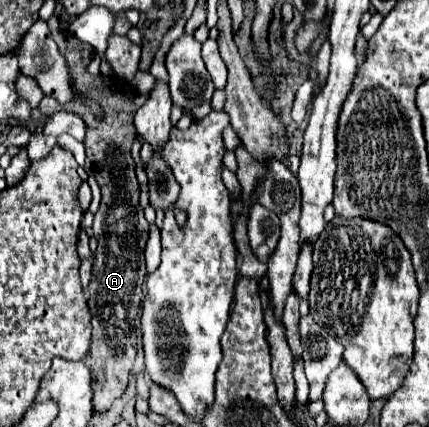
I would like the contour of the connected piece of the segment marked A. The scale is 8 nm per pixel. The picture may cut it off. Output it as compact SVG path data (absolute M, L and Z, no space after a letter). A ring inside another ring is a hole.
M50 25L52 37L58 45L58 51L62 57L66 57L68 61L68 71L70 71L70 85L74 87L74 91L80 95L70 103L58 103L54 97L44 95L40 101L40 111L50 115L56 111L70 111L70 113L78 113L84 121L86 121L86 173L92 175L102 191L102 201L100 207L94 215L94 237L98 241L98 249L94 255L94 263L92 263L92 281L88 285L88 307L92 313L92 345L90 345L90 369L94 373L94 411L106 411L110 409L110 405L114 403L114 399L118 399L126 385L128 385L128 375L132 369L132 363L136 359L136 317L140 315L142 309L142 297L144 297L144 279L146 279L146 265L144 265L144 245L148 239L148 221L144 217L144 211L140 207L140 187L138 187L138 179L136 179L136 165L132 161L130 155L130 147L132 141L136 139L136 129L134 129L134 113L138 111L138 107L146 101L146 95L138 95L130 83L126 83L126 79L118 79L118 77L92 77L86 73L86 65L90 63L90 59L96 55L96 51L78 41L70 31L64 31L56 25ZM82 97L90 97L94 103L100 105L100 109L104 111L104 117L96 117L90 107L86 103L82 103Z

